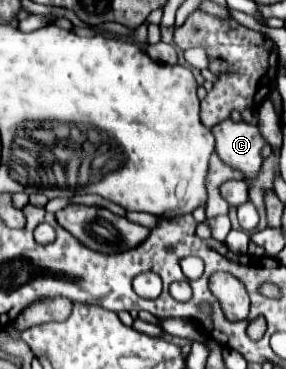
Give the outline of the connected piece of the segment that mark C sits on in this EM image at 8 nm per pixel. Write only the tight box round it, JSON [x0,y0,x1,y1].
[212,118,266,182]

